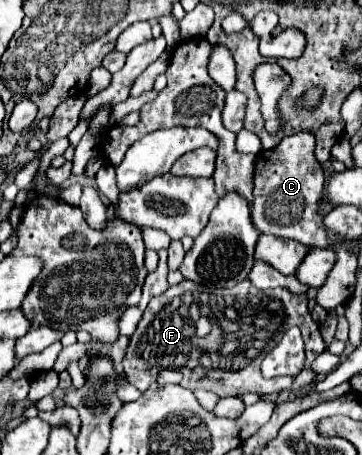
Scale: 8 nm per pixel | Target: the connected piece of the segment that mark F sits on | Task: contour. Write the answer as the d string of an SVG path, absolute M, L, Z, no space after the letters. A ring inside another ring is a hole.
M183 280L149 302L123 358L125 376L129 384L145 392L157 380L161 370L179 370L183 374L183 388L205 388L221 398L243 396L245 392L279 394L283 390L315 386L317 372L313 372L311 362L325 350L325 340L321 336L319 322L313 320L307 308L307 300L307 294L293 294L287 288L257 290L249 280L227 290L205 288L197 282ZM225 312L229 312L233 320L227 320ZM199 318L205 318L209 326L203 334L199 330ZM277 326L301 328L303 340L307 342L307 362L299 376L267 380L261 376L259 364L263 360L263 350L267 350L269 344L269 332L277 330ZM203 376L209 380L201 380Z

